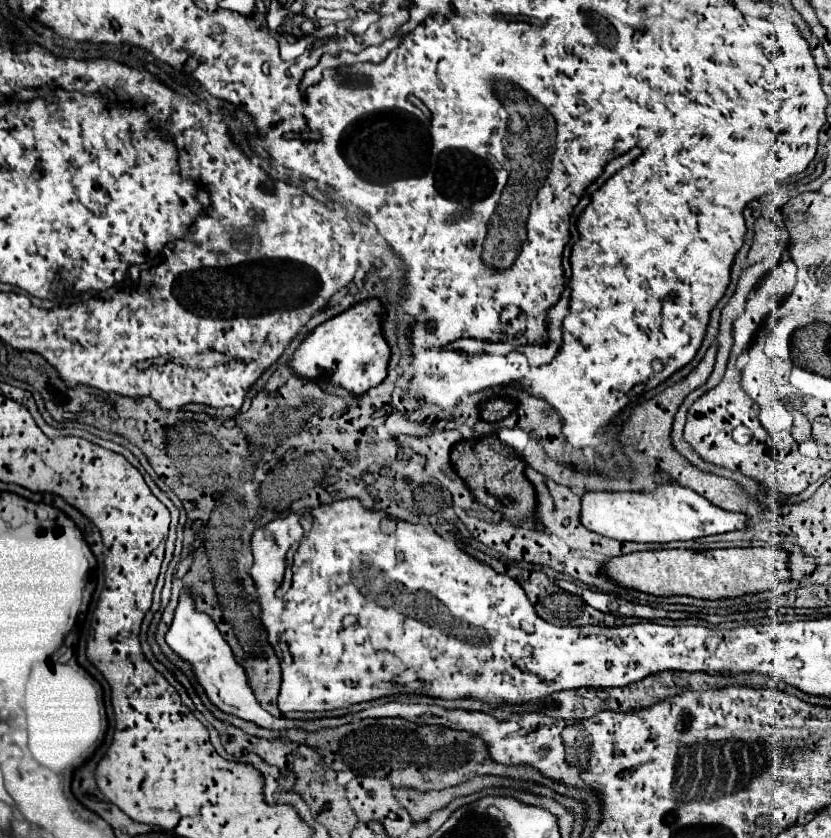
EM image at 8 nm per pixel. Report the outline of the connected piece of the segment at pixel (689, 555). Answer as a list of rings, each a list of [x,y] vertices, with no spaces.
[[[779,546],[727,548],[727,550],[653,550],[633,552],[607,562],[605,572],[621,586],[653,596],[693,596],[703,600],[737,598],[743,594],[767,592],[791,580],[787,568],[789,552]]]

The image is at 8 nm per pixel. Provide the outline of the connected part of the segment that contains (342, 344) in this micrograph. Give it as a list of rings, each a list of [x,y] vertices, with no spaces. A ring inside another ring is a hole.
[[[369,298],[323,322],[307,340],[303,340],[289,366],[303,378],[315,380],[317,374],[327,374],[335,384],[347,388],[349,392],[355,392],[357,396],[367,392],[387,378],[387,366],[391,360],[391,350],[381,330],[383,312],[383,304],[377,298]],[[321,366],[325,366],[325,370]]]

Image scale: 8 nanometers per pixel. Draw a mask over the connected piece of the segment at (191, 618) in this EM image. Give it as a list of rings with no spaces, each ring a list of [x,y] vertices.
[[[185,592],[179,600],[177,612],[175,612],[175,620],[165,636],[169,648],[185,662],[189,662],[193,666],[193,672],[199,680],[199,684],[207,690],[207,696],[211,700],[211,704],[215,704],[219,710],[233,714],[237,718],[243,718],[247,722],[253,722],[261,728],[269,728],[269,730],[285,730],[285,728],[297,728],[295,722],[285,720],[285,718],[275,718],[269,712],[265,712],[259,702],[253,696],[253,690],[247,684],[247,676],[243,672],[243,668],[235,662],[229,644],[223,640],[223,636],[219,634],[217,626],[213,624],[213,620],[195,610],[193,598],[189,592]]]

